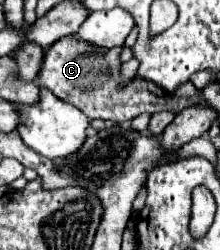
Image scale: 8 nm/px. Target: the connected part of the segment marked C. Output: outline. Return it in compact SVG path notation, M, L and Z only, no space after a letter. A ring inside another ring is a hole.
M74 37L70 39L60 39L54 43L54 47L46 49L44 63L40 69L40 75L36 77L38 83L42 83L44 89L52 91L58 99L64 103L70 103L78 107L88 119L102 119L102 121L112 121L112 123L128 123L134 117L142 113L158 113L158 111L172 111L180 113L182 109L190 105L200 105L202 97L192 95L192 97L174 97L162 91L162 87L154 83L146 83L142 79L134 79L126 87L118 89L114 83L118 81L118 71L120 71L120 55L122 49L114 47L110 51L98 51L98 47L86 47L86 43L78 43Z

